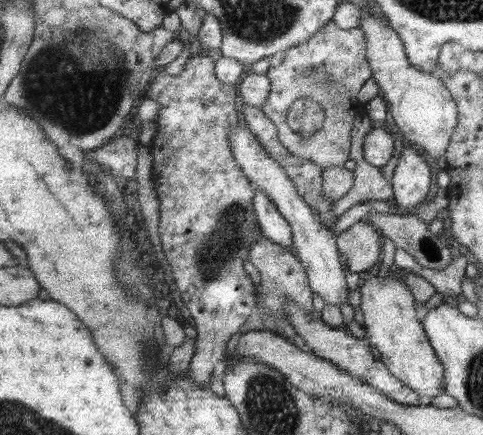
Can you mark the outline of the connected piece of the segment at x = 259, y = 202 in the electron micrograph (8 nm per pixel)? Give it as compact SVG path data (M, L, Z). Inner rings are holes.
M254 187L255 196L254 211L255 221L259 225L261 235L265 236L271 243L292 251L293 242L290 242L290 227L286 224L283 215L268 197Z

